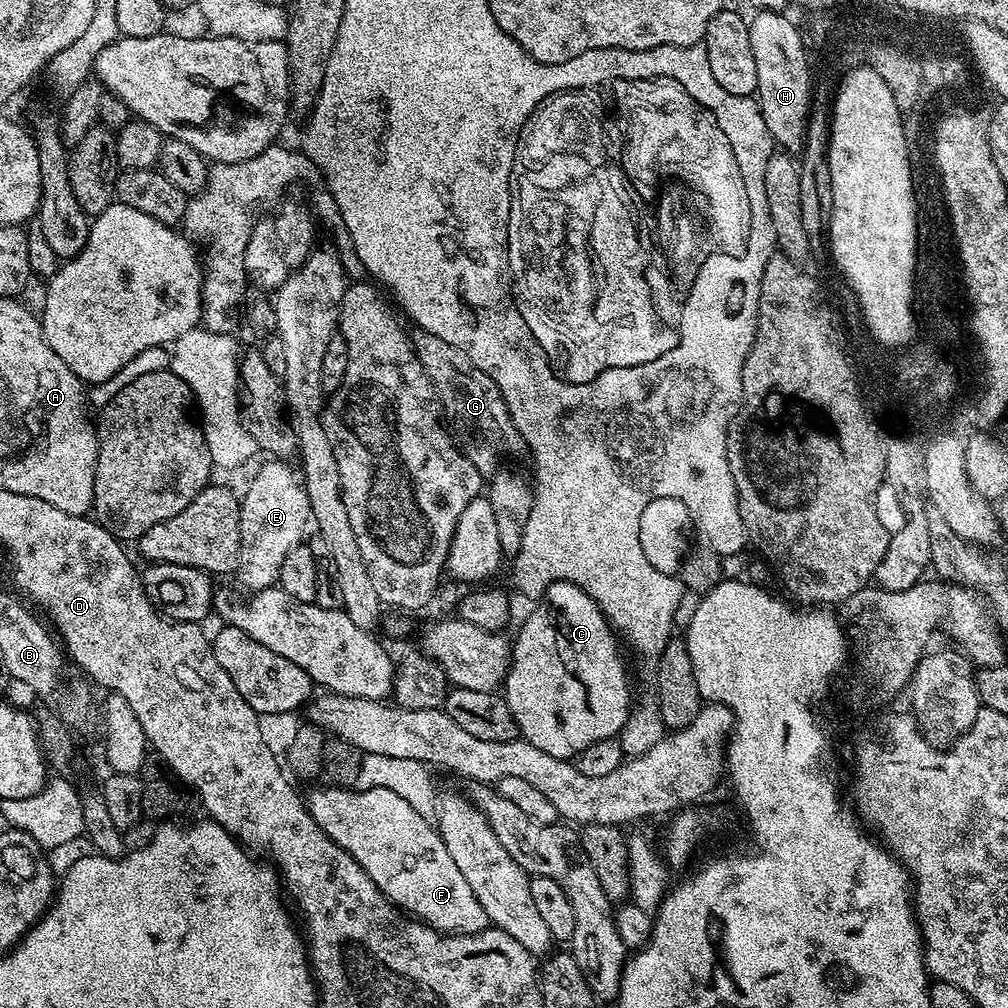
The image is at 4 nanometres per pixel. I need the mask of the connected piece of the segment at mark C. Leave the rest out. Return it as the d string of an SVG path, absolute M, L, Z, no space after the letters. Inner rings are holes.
M554 581L542 595L543 602L537 603L537 608L529 614L524 620L524 625L520 628L516 640L511 645L511 664L508 672L505 674L502 683L502 695L506 706L510 706L510 714L514 714L514 722L518 726L520 736L528 743L532 743L546 754L553 755L554 758L560 759L560 752L564 752L564 760L571 761L579 757L591 744L599 740L611 740L622 730L624 723L627 722L628 713L634 707L632 701L632 688L628 685L628 672L624 669L624 660L620 657L621 641L617 633L609 624L607 617L604 616L603 610L596 604L594 598L586 593L578 585L571 584L569 581Z

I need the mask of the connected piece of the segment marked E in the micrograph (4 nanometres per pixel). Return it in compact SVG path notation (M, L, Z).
M283 459L269 461L259 468L240 500L241 553L236 578L249 592L271 588L279 581L283 559L290 550L303 543L306 528L312 520L303 475Z

